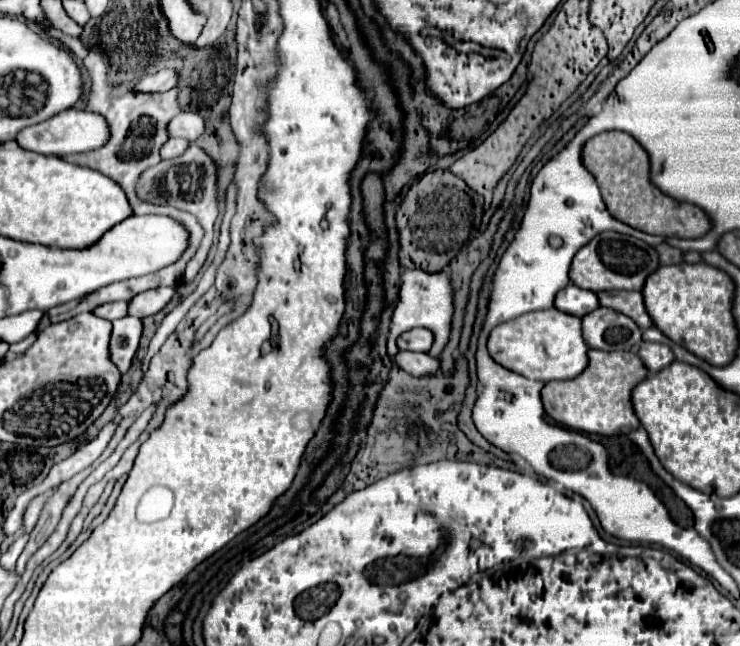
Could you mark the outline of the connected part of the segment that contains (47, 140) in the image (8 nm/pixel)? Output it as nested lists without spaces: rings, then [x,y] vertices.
[[[80,109],[62,111],[62,113],[54,115],[52,119],[46,119],[38,125],[22,129],[22,133],[18,133],[18,137],[16,137],[16,141],[22,149],[42,153],[42,155],[56,155],[56,157],[94,151],[94,149],[106,145],[108,139],[110,139],[110,125],[106,123],[106,119],[102,119],[102,115],[98,115],[98,113],[80,111]]]

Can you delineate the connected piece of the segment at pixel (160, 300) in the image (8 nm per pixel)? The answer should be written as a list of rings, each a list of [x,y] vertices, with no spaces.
[[[158,287],[152,291],[140,293],[130,301],[128,313],[134,317],[140,317],[140,319],[156,315],[158,311],[162,311],[170,303],[172,297],[174,297],[174,289],[170,289],[170,287]]]

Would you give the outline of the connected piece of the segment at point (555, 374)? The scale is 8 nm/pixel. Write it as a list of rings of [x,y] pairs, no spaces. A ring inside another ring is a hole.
[[[556,307],[532,311],[494,327],[488,337],[488,351],[502,367],[544,383],[572,379],[580,375],[588,363],[588,347],[582,339],[582,319],[558,311]]]

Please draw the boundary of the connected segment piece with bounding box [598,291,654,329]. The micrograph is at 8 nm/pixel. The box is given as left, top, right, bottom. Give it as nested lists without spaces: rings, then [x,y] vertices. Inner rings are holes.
[[[600,291],[598,299],[602,307],[610,307],[632,317],[640,325],[640,329],[648,329],[654,325],[644,307],[644,299],[640,291]]]

